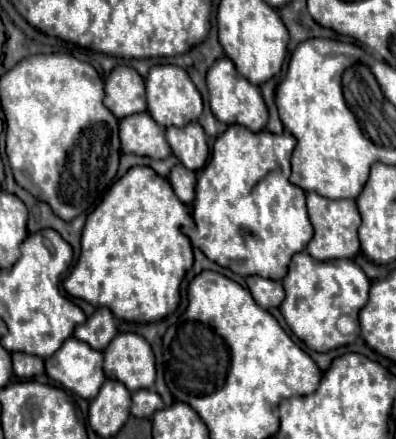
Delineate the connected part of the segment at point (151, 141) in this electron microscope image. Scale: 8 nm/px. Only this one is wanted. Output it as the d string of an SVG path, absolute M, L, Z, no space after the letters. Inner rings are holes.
M140 112L136 116L126 116L120 120L120 142L122 152L148 156L148 158L168 158L172 154L166 138L164 128L148 116L148 112Z

